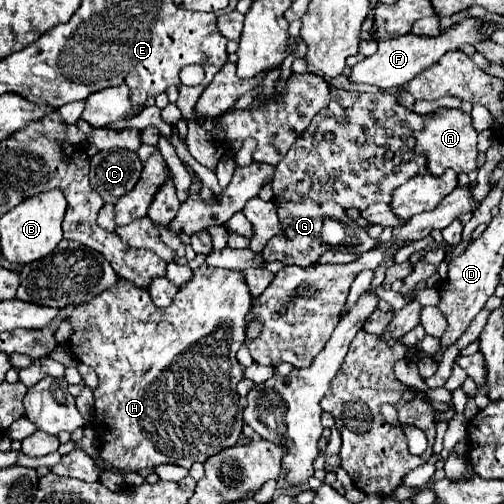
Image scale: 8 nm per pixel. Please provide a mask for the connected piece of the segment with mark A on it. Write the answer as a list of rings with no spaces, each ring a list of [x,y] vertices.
[[[439,109],[439,113],[431,119],[425,121],[425,129],[421,133],[417,133],[417,147],[423,151],[423,155],[427,157],[427,171],[433,177],[439,177],[445,169],[453,169],[455,173],[471,173],[473,169],[477,169],[477,131],[471,125],[471,117],[463,111],[457,109]]]

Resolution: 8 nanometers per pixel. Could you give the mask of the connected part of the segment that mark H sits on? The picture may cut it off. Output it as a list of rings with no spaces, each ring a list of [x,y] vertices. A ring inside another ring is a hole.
[[[201,265],[199,269],[193,271],[191,281],[183,283],[179,287],[179,293],[175,295],[173,303],[165,309],[153,305],[149,293],[145,289],[135,287],[131,281],[127,279],[117,279],[117,283],[113,287],[109,287],[107,291],[103,291],[101,295],[97,295],[95,299],[91,299],[89,303],[79,305],[77,309],[73,309],[73,313],[69,315],[69,323],[73,327],[73,333],[69,337],[69,349],[71,353],[85,365],[93,367],[97,377],[99,377],[99,385],[93,391],[95,397],[95,405],[93,405],[93,429],[97,433],[99,439],[99,451],[93,457],[95,465],[103,471],[107,465],[111,465],[117,473],[125,475],[125,473],[137,473],[145,467],[157,467],[157,465],[179,465],[189,469],[195,461],[207,461],[209,457],[217,455],[219,451],[237,445],[239,435],[241,435],[241,427],[243,427],[243,405],[241,405],[241,397],[237,395],[235,387],[237,383],[243,379],[243,367],[237,361],[237,351],[245,341],[245,331],[247,331],[247,315],[251,309],[251,295],[247,291],[245,279],[241,277],[241,271],[231,271],[231,269],[217,269],[217,267],[209,267],[209,265]]]

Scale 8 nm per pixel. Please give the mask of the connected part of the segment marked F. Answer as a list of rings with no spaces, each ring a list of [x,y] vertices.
[[[465,19],[463,23],[457,23],[453,29],[449,29],[449,33],[441,33],[441,35],[431,37],[431,39],[417,37],[413,33],[401,35],[395,39],[381,39],[377,53],[369,55],[361,63],[357,63],[351,69],[351,73],[347,75],[347,79],[349,79],[349,83],[369,83],[369,85],[377,85],[379,89],[391,89],[397,85],[405,85],[419,71],[427,69],[439,57],[443,57],[443,53],[459,49],[461,43],[471,45],[473,41],[483,41],[483,33],[479,31],[483,25],[487,25],[487,23],[481,19]]]

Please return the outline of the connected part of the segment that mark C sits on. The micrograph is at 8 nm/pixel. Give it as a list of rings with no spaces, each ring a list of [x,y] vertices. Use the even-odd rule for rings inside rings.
[[[109,149],[109,151],[99,151],[95,157],[91,157],[91,187],[107,201],[107,203],[117,203],[119,197],[127,195],[135,183],[141,177],[141,161],[137,153],[129,153],[127,149]]]

